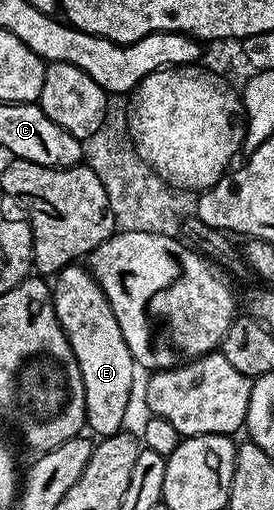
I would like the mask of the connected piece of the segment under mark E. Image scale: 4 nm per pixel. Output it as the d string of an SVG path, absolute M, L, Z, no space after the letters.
M75 263L66 266L56 274L52 292L58 321L72 343L76 363L80 363L80 375L84 379L84 399L86 400L85 428L99 438L110 437L123 432L126 412L130 409L130 396L134 393L134 372L136 366L124 335L120 335L120 323L112 315L112 307L104 291L96 283L89 268Z

